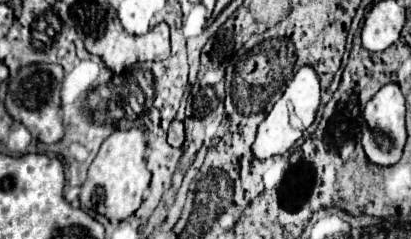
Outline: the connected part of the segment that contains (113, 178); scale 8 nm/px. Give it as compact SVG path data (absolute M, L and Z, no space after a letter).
M144 128L114 131L100 147L96 159L82 183L80 203L86 209L98 211L108 219L128 219L140 207L144 191L150 185L150 171L146 169L146 139Z

